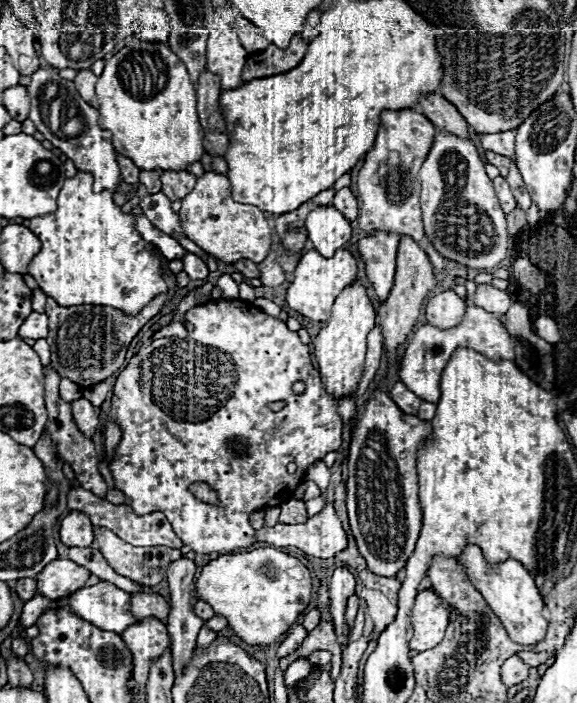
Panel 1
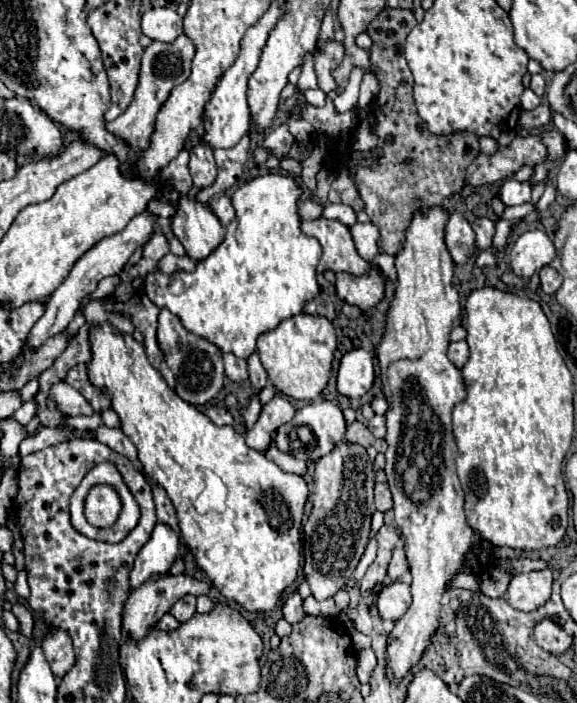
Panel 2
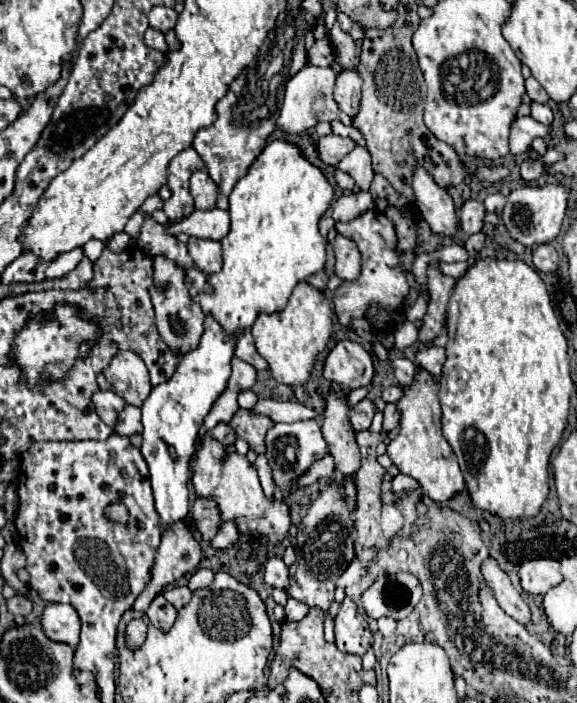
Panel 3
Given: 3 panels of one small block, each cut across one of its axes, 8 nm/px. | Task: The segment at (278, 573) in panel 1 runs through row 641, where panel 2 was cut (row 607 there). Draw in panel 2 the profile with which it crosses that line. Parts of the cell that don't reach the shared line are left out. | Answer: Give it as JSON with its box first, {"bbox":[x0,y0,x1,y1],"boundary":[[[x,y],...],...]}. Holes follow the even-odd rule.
{"bbox":[86,322,308,612],"boundary":[[[110,322],[90,328],[92,360],[86,364],[90,382],[112,400],[112,410],[120,418],[120,428],[138,450],[144,474],[166,490],[174,504],[182,538],[210,582],[226,600],[238,602],[248,612],[270,612],[282,592],[298,578],[300,568],[300,522],[308,498],[302,476],[282,472],[262,452],[248,448],[244,436],[232,426],[212,424],[196,406],[184,402],[168,388],[162,374],[148,362],[144,346],[114,328]]]}

